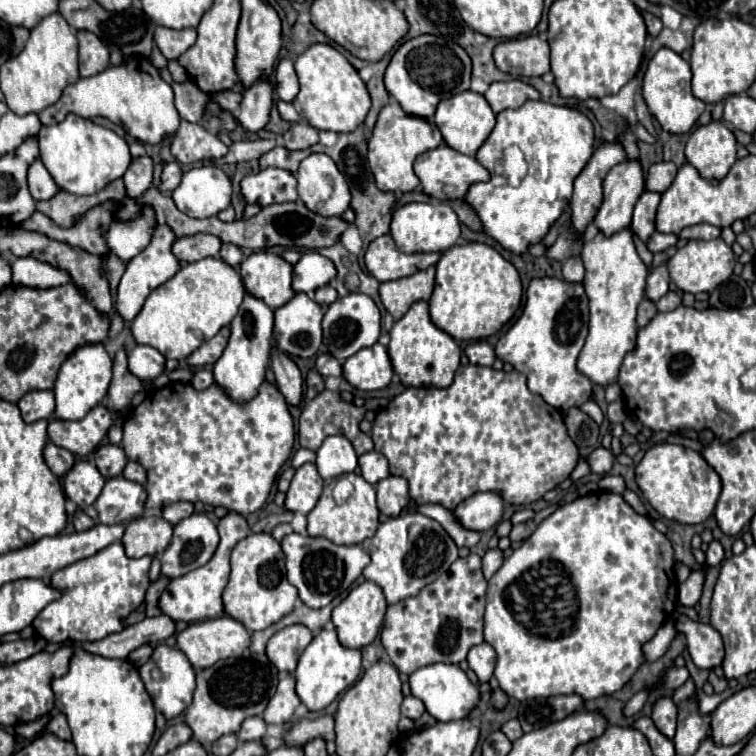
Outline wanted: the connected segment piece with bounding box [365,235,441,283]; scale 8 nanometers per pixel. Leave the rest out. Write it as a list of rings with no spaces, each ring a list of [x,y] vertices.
[[[381,235],[371,241],[365,253],[365,265],[377,281],[393,281],[409,277],[439,261],[441,253],[401,253],[391,235]]]

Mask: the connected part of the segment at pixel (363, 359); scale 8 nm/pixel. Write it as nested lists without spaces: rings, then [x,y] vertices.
[[[375,343],[373,347],[361,349],[353,357],[349,357],[343,365],[343,377],[361,391],[385,389],[393,377],[387,347]]]

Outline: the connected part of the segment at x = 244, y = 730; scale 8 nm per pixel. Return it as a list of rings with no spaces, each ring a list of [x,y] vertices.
[[[247,717],[237,733],[239,741],[257,741],[261,737],[265,737],[265,721],[261,717]]]

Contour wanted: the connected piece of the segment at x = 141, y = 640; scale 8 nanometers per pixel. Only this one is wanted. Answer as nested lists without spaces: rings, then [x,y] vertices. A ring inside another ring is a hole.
[[[157,615],[157,617],[145,617],[143,621],[125,627],[119,633],[111,633],[101,641],[93,643],[79,643],[89,653],[99,653],[101,657],[111,659],[127,659],[131,651],[145,643],[159,643],[165,641],[175,633],[175,621],[169,615]]]

